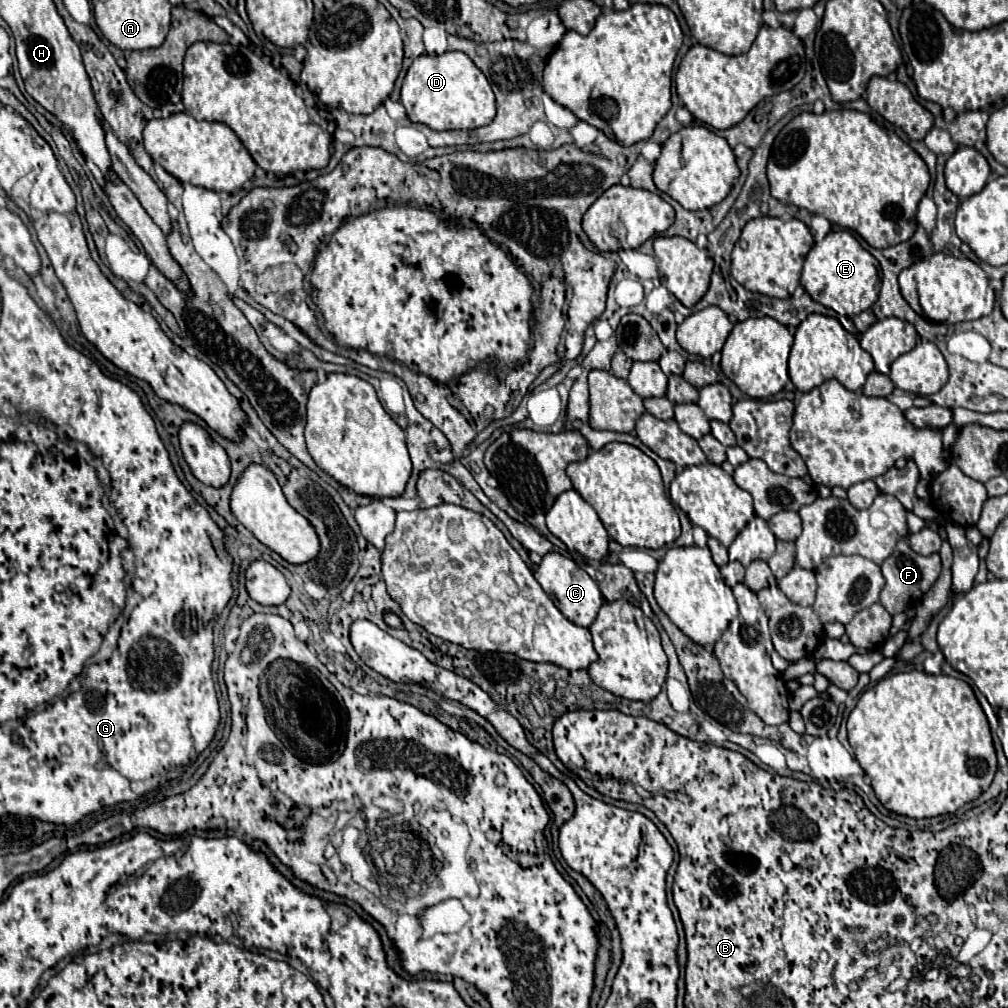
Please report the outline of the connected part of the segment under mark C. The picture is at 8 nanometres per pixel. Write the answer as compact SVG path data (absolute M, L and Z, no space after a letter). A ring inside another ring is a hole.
M547 553L535 571L535 579L569 621L581 627L591 627L599 613L599 607L603 605L603 595L597 583L573 559L559 553Z

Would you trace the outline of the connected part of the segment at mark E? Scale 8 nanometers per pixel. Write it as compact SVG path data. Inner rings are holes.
M831 231L823 241L815 243L805 257L801 271L803 289L821 305L833 309L841 317L855 317L869 309L879 297L879 269L875 257L865 251L849 231Z

